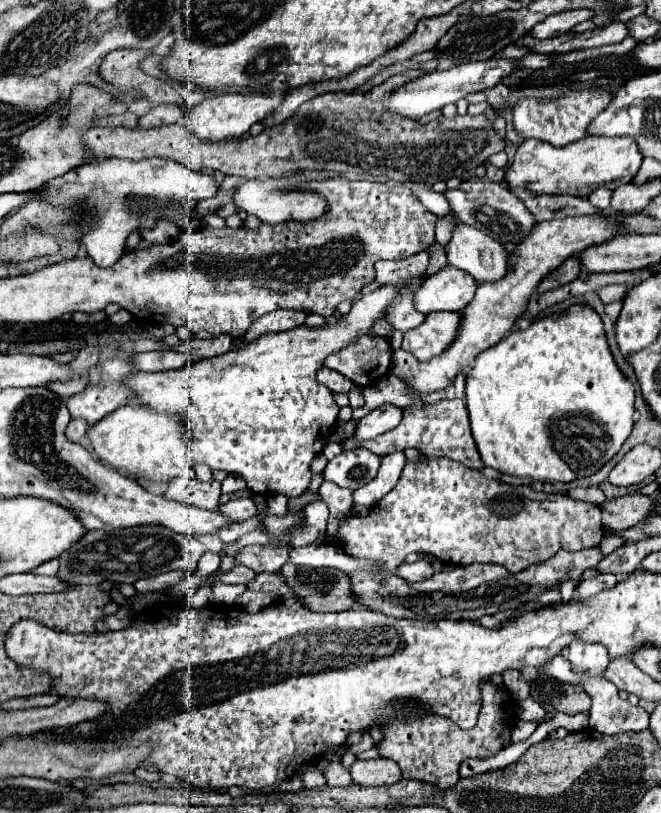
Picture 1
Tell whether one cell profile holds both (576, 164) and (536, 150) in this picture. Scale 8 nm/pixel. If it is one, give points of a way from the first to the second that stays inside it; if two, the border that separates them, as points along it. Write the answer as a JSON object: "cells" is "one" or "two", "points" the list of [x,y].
{"cells":"one","points":[[556,154]]}

